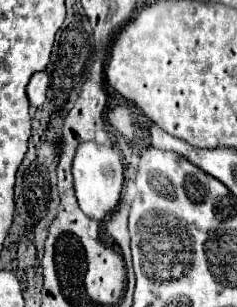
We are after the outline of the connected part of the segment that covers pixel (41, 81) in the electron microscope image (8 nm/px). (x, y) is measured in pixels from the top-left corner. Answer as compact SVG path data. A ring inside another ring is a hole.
M45 70L33 74L31 80L29 80L29 84L27 84L29 102L31 102L33 106L41 106L41 104L45 102L45 98L47 98L49 86L51 86L51 78L49 78L49 74L47 74Z

